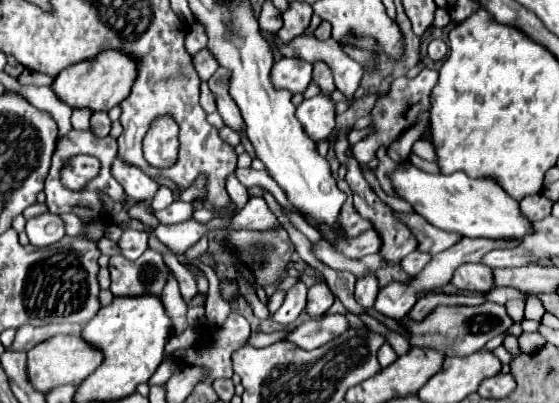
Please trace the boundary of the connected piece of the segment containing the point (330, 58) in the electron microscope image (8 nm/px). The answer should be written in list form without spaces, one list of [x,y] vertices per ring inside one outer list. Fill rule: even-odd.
[[[276,36],[276,46],[280,48],[282,56],[294,56],[302,58],[308,62],[324,62],[330,66],[334,74],[334,84],[336,88],[349,99],[354,99],[354,93],[359,87],[363,74],[363,67],[352,60],[340,44],[330,38],[330,40],[316,40],[314,36],[300,36],[294,42],[282,44],[280,38]]]

